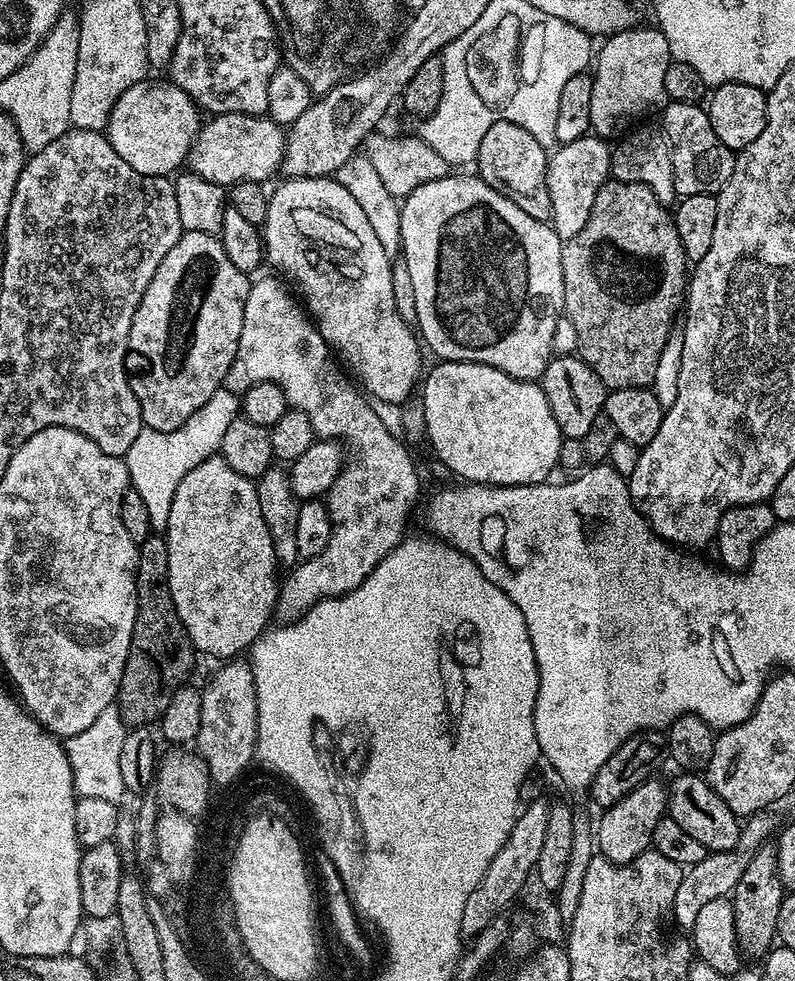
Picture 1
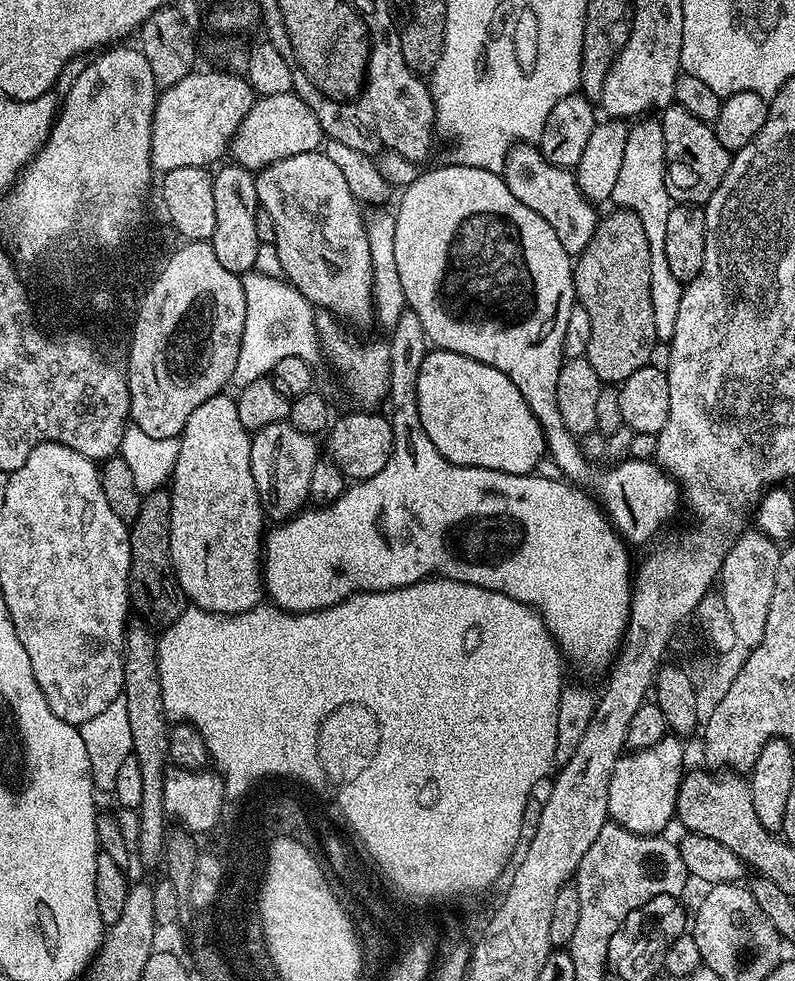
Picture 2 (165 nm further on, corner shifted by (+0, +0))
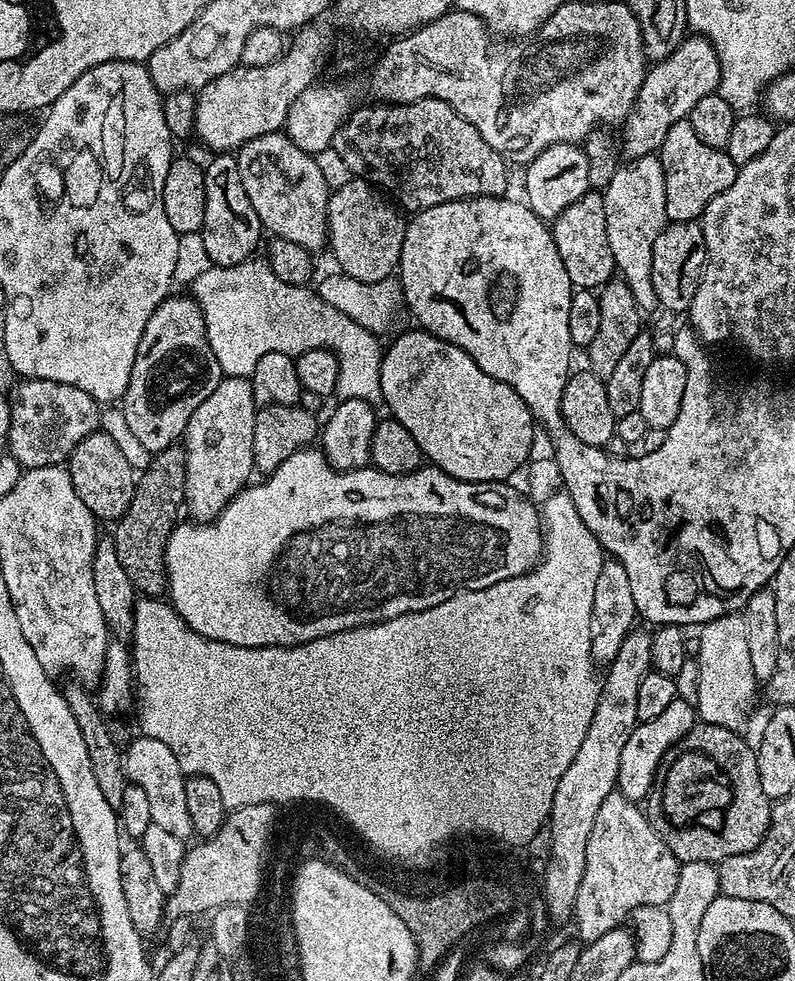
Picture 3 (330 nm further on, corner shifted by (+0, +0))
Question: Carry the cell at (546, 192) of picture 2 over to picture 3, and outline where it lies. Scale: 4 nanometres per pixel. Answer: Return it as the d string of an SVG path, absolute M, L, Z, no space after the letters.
M589 190L585 196L578 198L562 214L551 221L554 246L558 246L558 254L562 258L562 266L566 266L566 274L570 274L573 289L590 288L599 290L617 275L614 254L610 250L610 242L606 238L606 210L604 198L599 191Z

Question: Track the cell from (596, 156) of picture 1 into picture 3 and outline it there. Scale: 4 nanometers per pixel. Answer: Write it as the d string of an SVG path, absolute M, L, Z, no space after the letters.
M685 35L682 43L665 60L655 61L645 71L644 81L638 90L636 105L632 107L632 112L626 121L626 127L623 129L623 131L625 130L624 140L622 136L618 144L619 151L628 160L637 160L639 156L650 156L659 153L662 142L666 138L667 132L670 131L670 126L674 126L674 122L679 120L686 120L690 110L694 110L695 103L701 98L713 95L719 89L719 86L720 63L718 62L718 54L714 50L714 46L705 36Z

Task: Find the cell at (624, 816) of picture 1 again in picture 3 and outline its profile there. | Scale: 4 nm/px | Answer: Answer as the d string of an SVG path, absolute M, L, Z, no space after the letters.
M677 698L674 702L670 702L670 706L666 706L665 712L658 714L658 718L639 721L634 734L630 734L630 738L626 741L626 746L622 750L622 758L618 762L618 778L616 779L618 791L626 798L644 802L644 799L652 792L652 783L655 780L657 783L658 773L666 757L687 737L689 730L696 727L697 723L698 713L693 701L684 700L684 698Z

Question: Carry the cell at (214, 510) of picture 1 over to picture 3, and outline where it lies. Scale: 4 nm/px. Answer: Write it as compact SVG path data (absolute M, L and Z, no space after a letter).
M224 376L214 394L190 414L190 422L182 437L185 451L186 512L196 522L215 520L254 476L254 418L257 405L251 379Z

